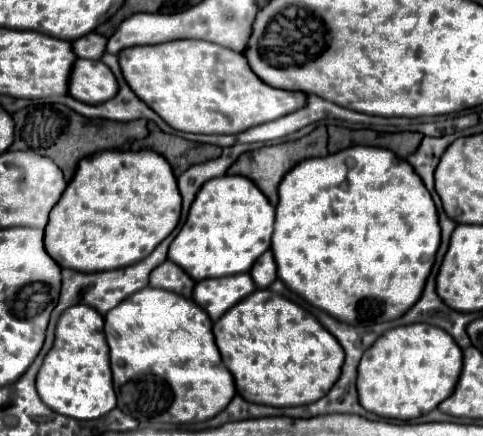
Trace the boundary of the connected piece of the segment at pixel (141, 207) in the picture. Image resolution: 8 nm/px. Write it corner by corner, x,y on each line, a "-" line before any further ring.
104,150
78,162
74,178
50,212
48,226
44,228
44,248
60,268
74,268
76,272
118,270
146,258
176,228
180,208
182,198
178,184
164,156
154,150

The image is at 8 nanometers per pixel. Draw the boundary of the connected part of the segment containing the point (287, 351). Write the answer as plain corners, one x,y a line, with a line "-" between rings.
254,290
246,300
230,308
230,312
226,312
220,320
214,322
214,336
224,364
234,376
238,394
244,400
256,404
266,406
312,404
326,396
326,392
336,384
340,368
344,364
344,350
338,344
338,340
334,340
334,336
330,336
330,332
326,332
326,328
322,328
322,324
318,324
318,320
308,310
272,290

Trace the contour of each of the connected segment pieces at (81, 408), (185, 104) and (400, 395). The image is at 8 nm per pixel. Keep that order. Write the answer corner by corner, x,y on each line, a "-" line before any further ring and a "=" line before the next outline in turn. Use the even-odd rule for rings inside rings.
76,304
62,312
56,324
54,346
44,358
36,378
36,388
48,408
76,420
94,420
116,408
102,314
86,304
=
170,40
156,46
124,48
118,54
118,62
134,94
180,132
240,134
306,104
304,92
278,90
264,84
254,76
240,52
204,40
=
408,324
384,332
370,346
358,366
360,404
382,418
410,420
434,410
450,392
462,372
462,350
442,328

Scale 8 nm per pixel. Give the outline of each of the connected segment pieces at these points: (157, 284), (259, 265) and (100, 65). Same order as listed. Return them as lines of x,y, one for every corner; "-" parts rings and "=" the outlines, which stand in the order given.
166,260
158,268
154,268
154,272
150,272
150,286
192,298
194,280
190,280
190,276
186,276
186,272
178,268
178,264
=
270,250
254,262
254,268
250,268
250,276
256,288
268,288
276,280
276,262
=
76,60
72,66
68,94
84,104
102,104
114,98
118,84
110,68
100,60

